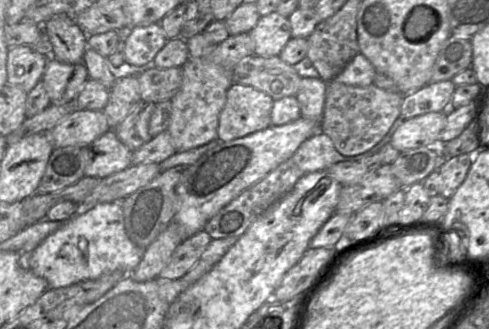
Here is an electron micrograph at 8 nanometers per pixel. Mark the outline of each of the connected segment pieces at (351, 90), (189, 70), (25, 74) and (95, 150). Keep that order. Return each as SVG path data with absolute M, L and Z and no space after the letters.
M336 80L327 82L326 100L319 131L328 135L336 150L344 156L355 156L375 146L389 131L401 113L403 95L371 84L350 86Z
M250 33L229 35L205 58L189 58L182 68L182 84L170 99L172 115L167 128L176 152L184 152L205 145L218 138L219 115L226 102L228 89L234 83L236 64L254 54L254 41Z
M29 45L13 46L7 55L7 83L31 91L42 79L48 55Z
M110 129L89 145L89 161L84 176L102 179L132 165L131 151Z

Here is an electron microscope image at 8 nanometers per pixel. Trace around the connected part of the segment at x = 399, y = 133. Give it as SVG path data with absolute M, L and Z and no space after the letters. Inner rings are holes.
M430 112L404 120L391 138L391 145L399 152L422 146L438 146L441 132L446 126L446 112Z

